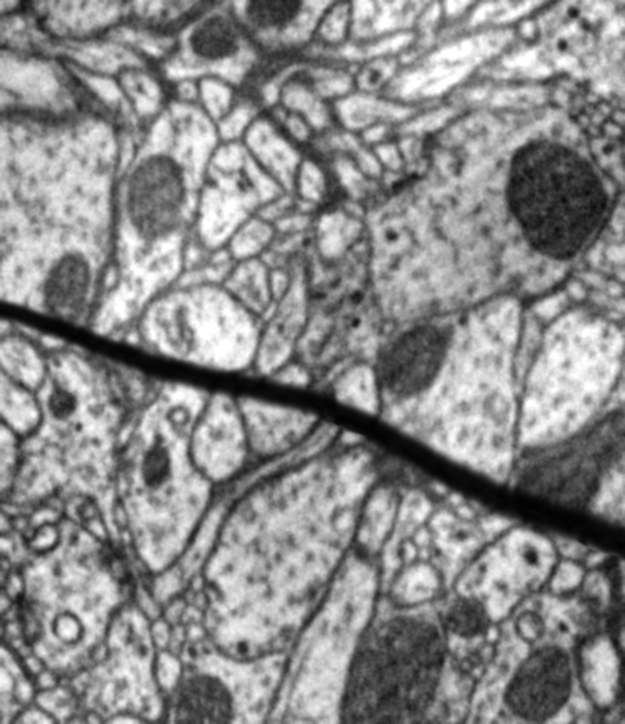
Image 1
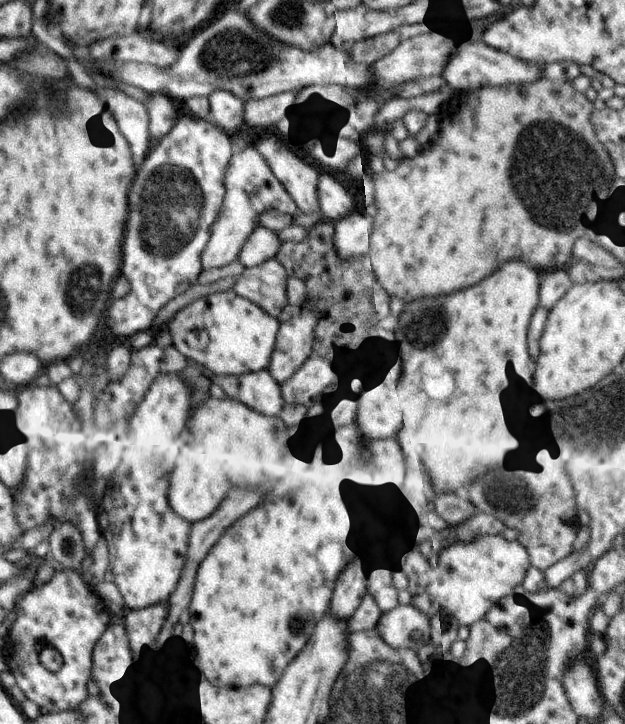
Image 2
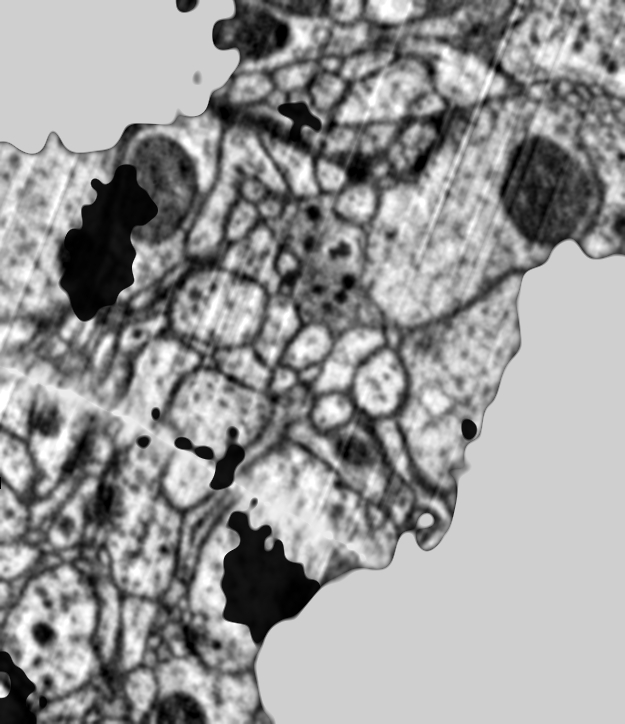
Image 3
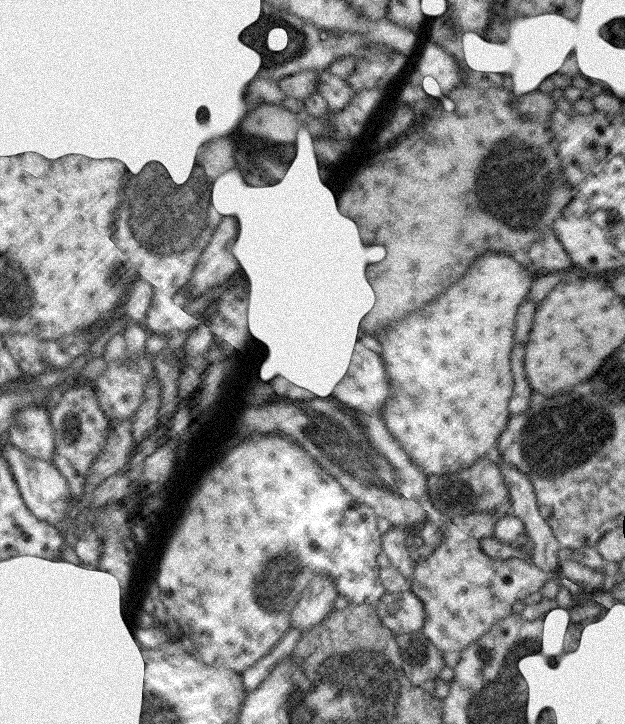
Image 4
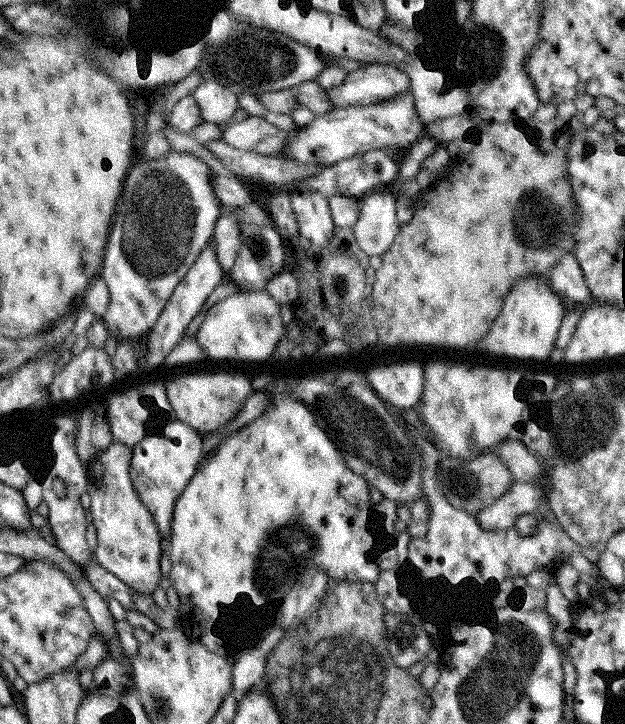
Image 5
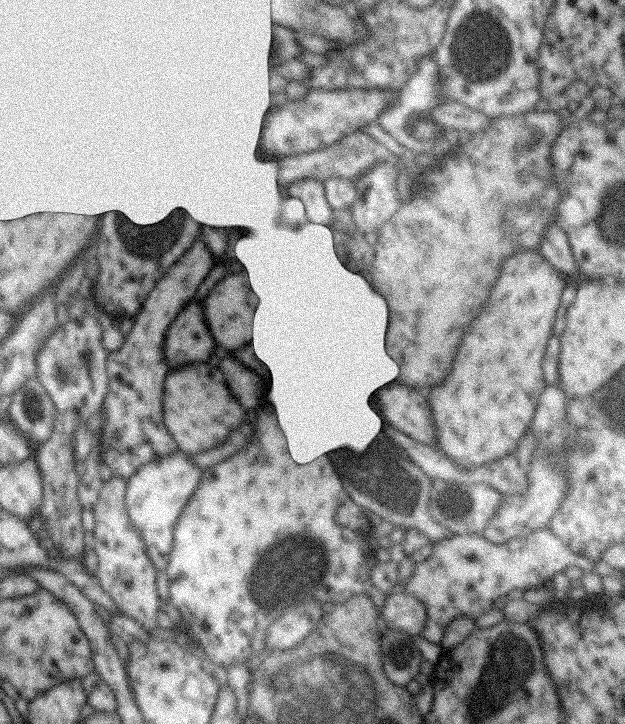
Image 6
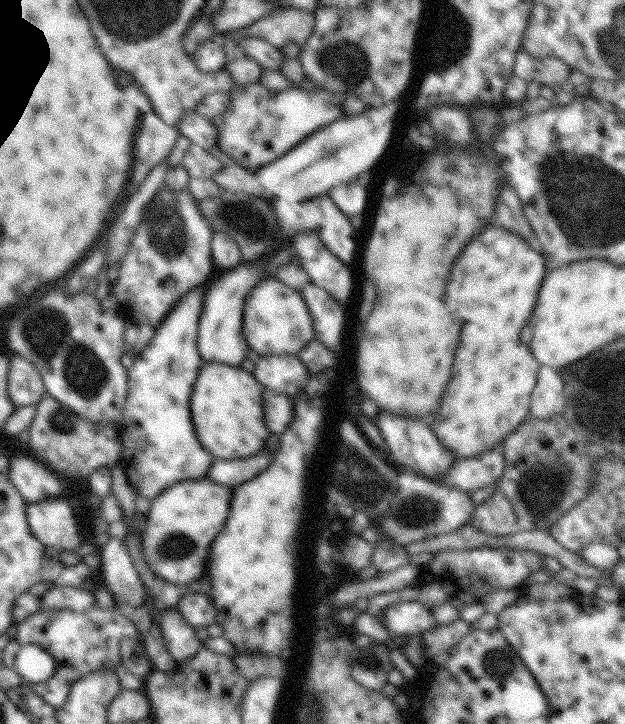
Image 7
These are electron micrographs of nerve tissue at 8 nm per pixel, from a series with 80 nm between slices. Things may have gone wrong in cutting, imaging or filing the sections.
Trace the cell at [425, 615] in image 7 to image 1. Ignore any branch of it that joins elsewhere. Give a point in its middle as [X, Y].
[414, 584]

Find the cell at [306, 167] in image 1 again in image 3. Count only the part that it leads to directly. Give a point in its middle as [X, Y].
[332, 179]

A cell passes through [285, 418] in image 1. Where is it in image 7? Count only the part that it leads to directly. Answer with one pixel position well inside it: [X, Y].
[229, 413]

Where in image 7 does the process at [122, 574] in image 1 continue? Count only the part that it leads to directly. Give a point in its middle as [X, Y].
[84, 643]

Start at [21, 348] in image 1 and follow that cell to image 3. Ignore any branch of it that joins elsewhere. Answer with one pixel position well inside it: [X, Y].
[10, 403]

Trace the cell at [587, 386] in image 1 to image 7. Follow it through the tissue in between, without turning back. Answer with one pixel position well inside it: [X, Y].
[590, 305]

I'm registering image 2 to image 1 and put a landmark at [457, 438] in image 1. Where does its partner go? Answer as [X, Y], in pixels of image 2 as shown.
[473, 394]

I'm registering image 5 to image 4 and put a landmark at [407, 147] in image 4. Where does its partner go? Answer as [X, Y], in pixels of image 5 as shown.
[449, 186]

